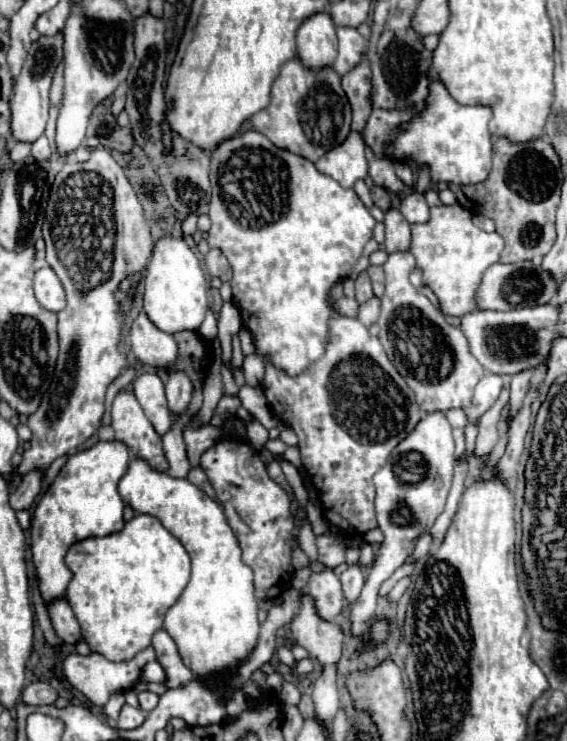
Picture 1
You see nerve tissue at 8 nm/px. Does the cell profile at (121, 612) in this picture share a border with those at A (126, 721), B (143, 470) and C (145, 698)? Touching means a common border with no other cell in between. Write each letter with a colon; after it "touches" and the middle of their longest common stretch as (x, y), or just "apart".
A: apart
B: touches (186, 552)
C: apart

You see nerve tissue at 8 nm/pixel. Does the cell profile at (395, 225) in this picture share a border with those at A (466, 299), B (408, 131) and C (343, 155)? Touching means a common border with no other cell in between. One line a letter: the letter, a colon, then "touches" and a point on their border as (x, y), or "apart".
A: touches (411, 236)
B: apart
C: apart

